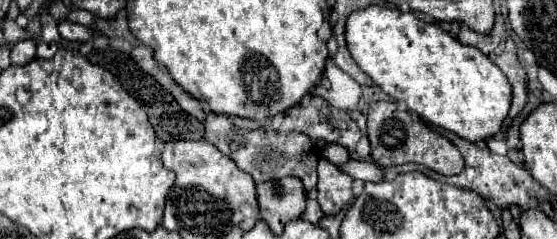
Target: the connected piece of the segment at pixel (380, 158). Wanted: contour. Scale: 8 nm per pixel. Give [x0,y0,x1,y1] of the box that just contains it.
[367,102,463,176]

